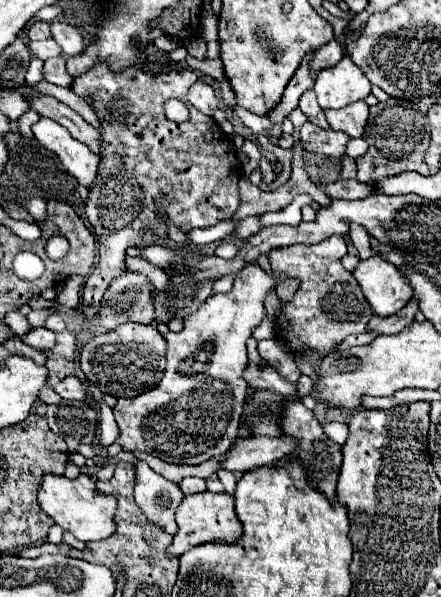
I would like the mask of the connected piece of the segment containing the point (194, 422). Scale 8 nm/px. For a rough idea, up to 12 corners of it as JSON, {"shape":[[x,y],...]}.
{"shape":[[245,265],[167,333],[153,391],[113,407],[123,451],[175,465],[239,429],[247,339],[287,281]]}

